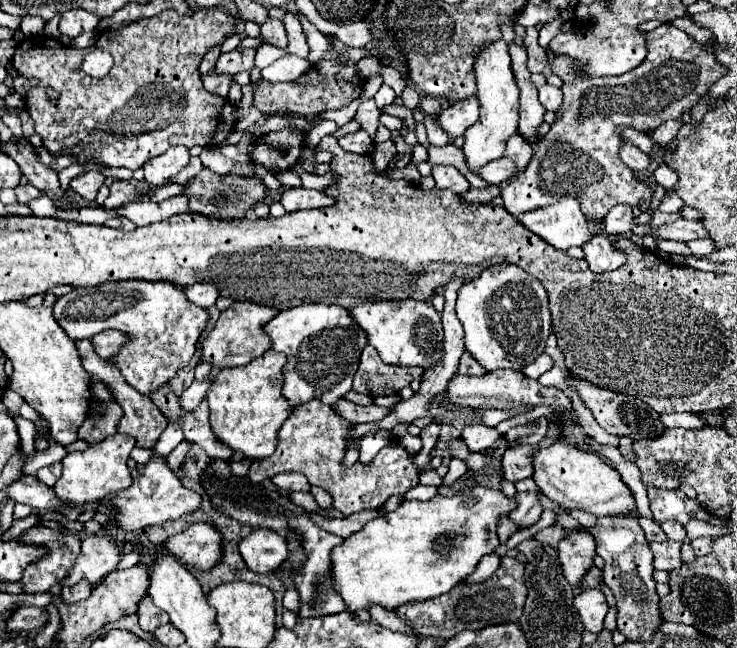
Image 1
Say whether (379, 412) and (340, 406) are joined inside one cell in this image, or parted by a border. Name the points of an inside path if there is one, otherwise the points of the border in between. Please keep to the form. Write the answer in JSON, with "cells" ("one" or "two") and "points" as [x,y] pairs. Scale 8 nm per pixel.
{"cells":"one","points":[[359,419]]}

